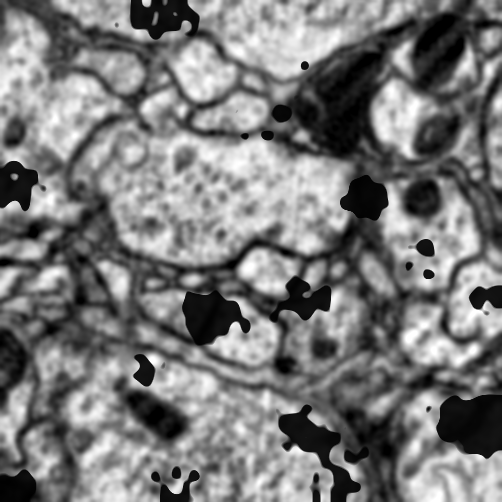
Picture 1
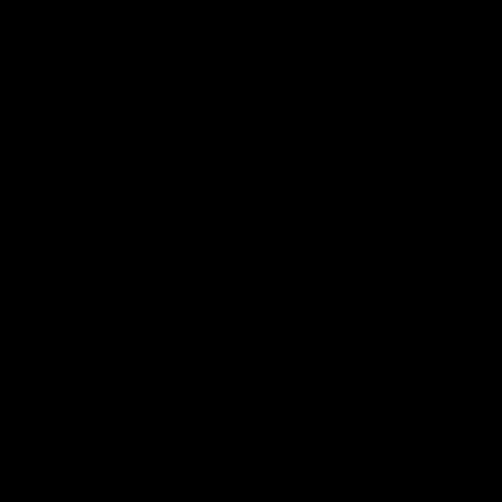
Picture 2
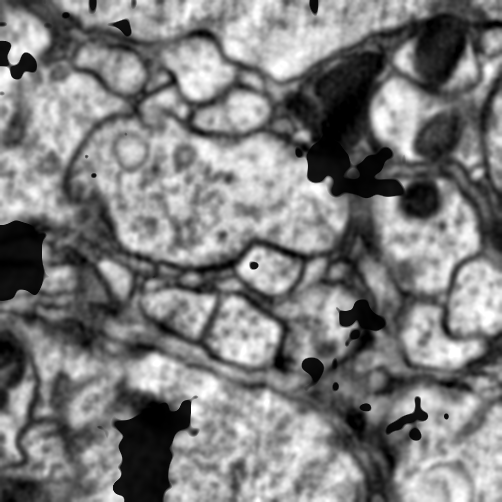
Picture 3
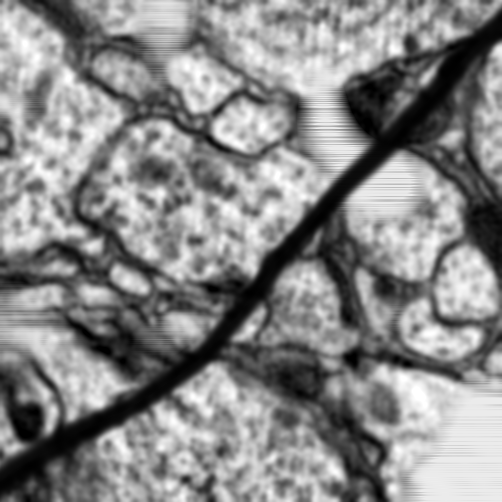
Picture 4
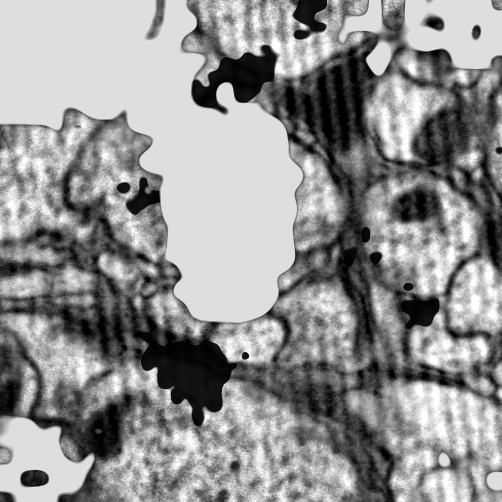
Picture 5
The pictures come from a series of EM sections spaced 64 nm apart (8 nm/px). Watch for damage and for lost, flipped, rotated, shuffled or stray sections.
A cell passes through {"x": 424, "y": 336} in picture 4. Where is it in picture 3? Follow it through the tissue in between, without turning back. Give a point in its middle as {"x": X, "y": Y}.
{"x": 423, "y": 338}

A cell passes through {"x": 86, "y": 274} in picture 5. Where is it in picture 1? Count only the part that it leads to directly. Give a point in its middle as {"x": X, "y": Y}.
{"x": 48, "y": 279}

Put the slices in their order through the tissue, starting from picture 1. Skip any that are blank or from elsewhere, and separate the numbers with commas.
1, 3, 5, 4

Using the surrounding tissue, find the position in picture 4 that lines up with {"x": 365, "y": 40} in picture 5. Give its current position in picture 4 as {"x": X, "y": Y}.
{"x": 385, "y": 62}

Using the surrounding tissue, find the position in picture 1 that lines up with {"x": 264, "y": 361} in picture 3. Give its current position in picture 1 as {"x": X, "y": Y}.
{"x": 264, "y": 361}

